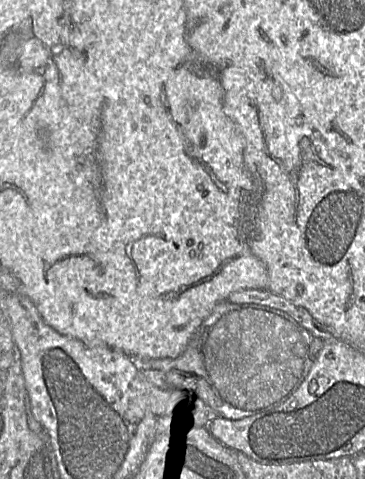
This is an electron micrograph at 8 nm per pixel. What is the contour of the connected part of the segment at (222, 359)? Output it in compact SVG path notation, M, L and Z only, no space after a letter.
M222 301L213 308L211 313L199 325L190 338L186 349L180 356L177 358L136 359L135 361L140 368L161 371L165 375L167 384L184 396L188 400L188 403L204 405L225 419L240 421L246 418L264 417L276 412L279 408L286 405L308 375L314 360L323 345L324 341L322 339L313 336L293 318L276 308L258 304L235 304Z

